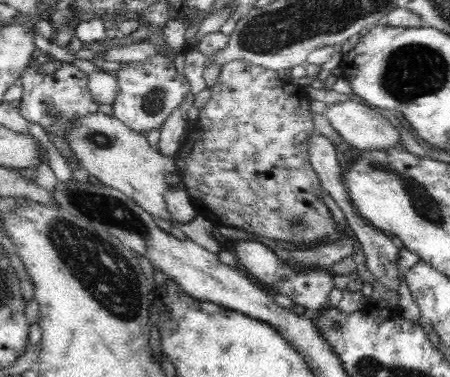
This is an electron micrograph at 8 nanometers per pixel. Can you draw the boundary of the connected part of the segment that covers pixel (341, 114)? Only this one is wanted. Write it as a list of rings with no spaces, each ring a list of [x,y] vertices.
[[[356,101],[342,102],[342,104],[330,104],[326,110],[326,118],[330,120],[334,130],[342,136],[346,146],[356,150],[389,150],[402,142],[398,125],[389,114],[374,112],[374,108],[366,108],[366,104],[356,104]]]

